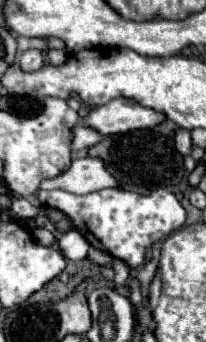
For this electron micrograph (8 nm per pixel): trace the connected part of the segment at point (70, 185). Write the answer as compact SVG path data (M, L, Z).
M94 157L74 159L68 171L64 171L56 178L46 179L40 184L40 188L44 190L62 189L78 195L108 189L108 187L118 187L118 183L106 171L104 161Z

